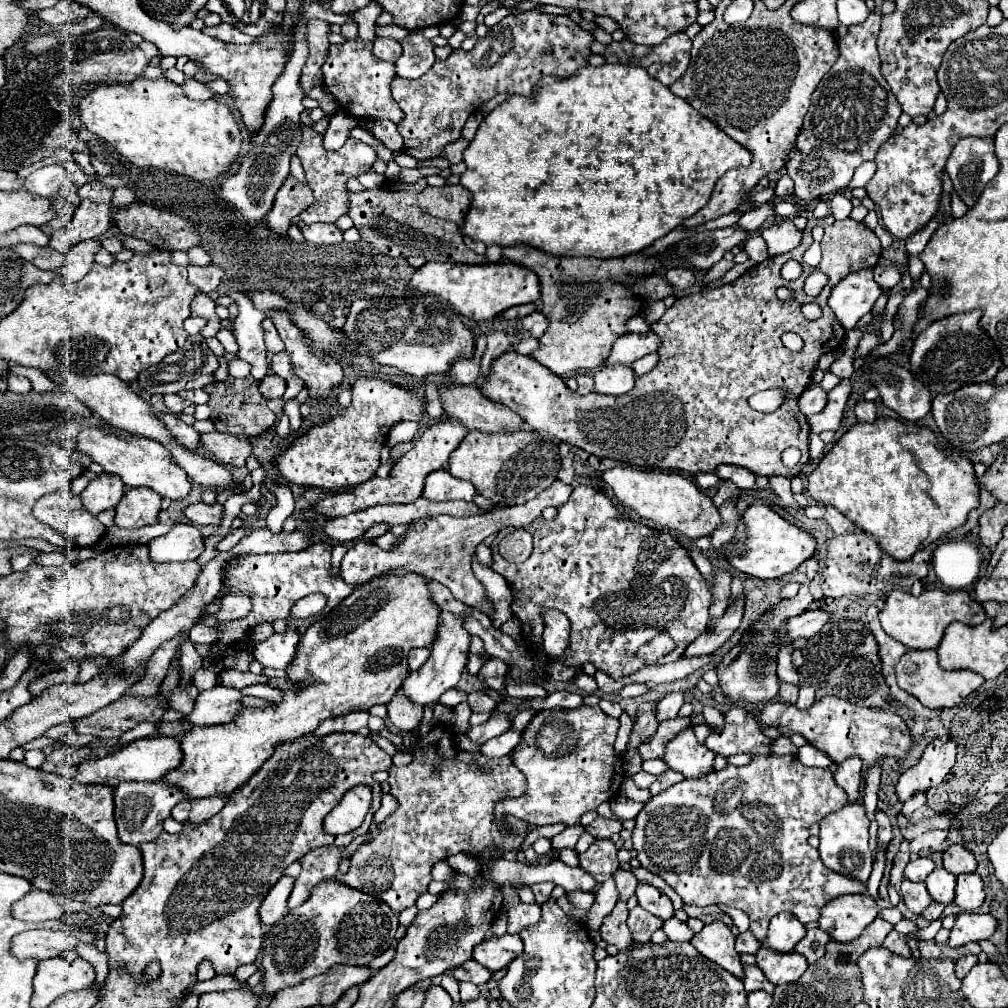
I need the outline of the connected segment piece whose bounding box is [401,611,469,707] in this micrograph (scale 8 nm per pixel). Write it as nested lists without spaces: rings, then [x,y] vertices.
[[[441,613],[441,627],[439,627],[439,637],[431,647],[431,657],[429,661],[417,669],[411,671],[409,677],[403,681],[403,693],[409,701],[417,703],[417,705],[429,705],[433,701],[439,701],[439,697],[457,685],[457,681],[461,679],[463,667],[467,663],[467,651],[469,651],[469,633],[463,629],[461,619],[453,617],[451,613]]]

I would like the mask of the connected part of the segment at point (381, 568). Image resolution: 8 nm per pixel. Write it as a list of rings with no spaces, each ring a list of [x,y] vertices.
[[[557,479],[549,489],[545,489],[545,493],[539,493],[535,499],[531,499],[523,505],[501,507],[501,509],[493,509],[489,513],[481,513],[481,515],[465,517],[465,519],[457,519],[451,515],[425,517],[421,521],[409,523],[407,531],[401,535],[401,541],[395,543],[389,551],[377,547],[373,541],[361,539],[343,557],[341,575],[345,577],[345,581],[353,581],[353,585],[361,585],[361,583],[365,583],[381,573],[417,571],[417,573],[427,575],[429,579],[443,583],[445,587],[451,589],[453,597],[457,597],[465,605],[471,605],[479,611],[485,611],[485,614],[489,616],[493,610],[491,599],[487,597],[483,583],[479,579],[475,579],[473,569],[471,569],[471,555],[475,553],[475,547],[485,537],[501,531],[503,527],[515,527],[515,529],[527,527],[531,521],[535,521],[541,515],[541,511],[545,507],[559,507],[561,503],[565,503],[569,499],[571,491],[573,491],[571,485]]]

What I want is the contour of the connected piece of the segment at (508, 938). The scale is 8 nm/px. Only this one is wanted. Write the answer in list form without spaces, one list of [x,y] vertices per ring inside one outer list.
[[[505,935],[505,937],[489,937],[475,945],[473,959],[487,967],[489,971],[499,971],[509,965],[523,949],[523,941],[519,935]]]

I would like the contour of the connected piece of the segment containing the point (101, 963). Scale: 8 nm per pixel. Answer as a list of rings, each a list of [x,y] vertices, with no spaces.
[[[80,941],[76,951],[79,957],[88,961],[95,970],[95,983],[97,987],[102,987],[109,974],[108,958],[106,953],[99,951],[95,945]]]

